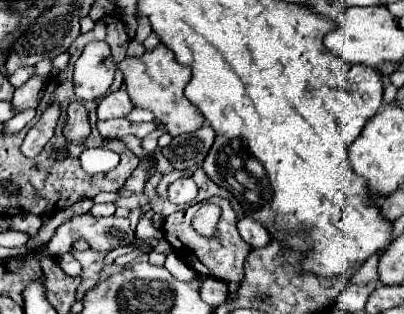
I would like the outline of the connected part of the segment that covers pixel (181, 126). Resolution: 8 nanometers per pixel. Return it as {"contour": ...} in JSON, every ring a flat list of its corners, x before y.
{"contour":[[159,43,155,51,145,53,139,59,121,61,119,69,125,75,127,93,129,93,129,97,133,97,133,105,153,111,155,121,163,123,171,135,191,133,203,125,205,119,201,117,201,111,183,95,183,89,189,83,189,69,179,65,175,61,173,53,169,49,165,49,165,45]]}

